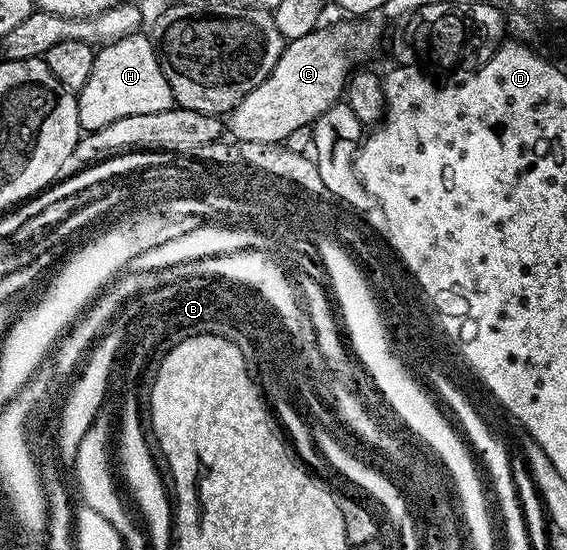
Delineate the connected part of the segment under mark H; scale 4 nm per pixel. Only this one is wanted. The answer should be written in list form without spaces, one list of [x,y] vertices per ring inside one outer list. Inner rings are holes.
[[[138,33],[104,44],[94,54],[91,77],[81,86],[77,108],[82,132],[98,131],[119,117],[135,113],[163,113],[174,107],[171,85],[161,72],[157,49],[148,34]]]

